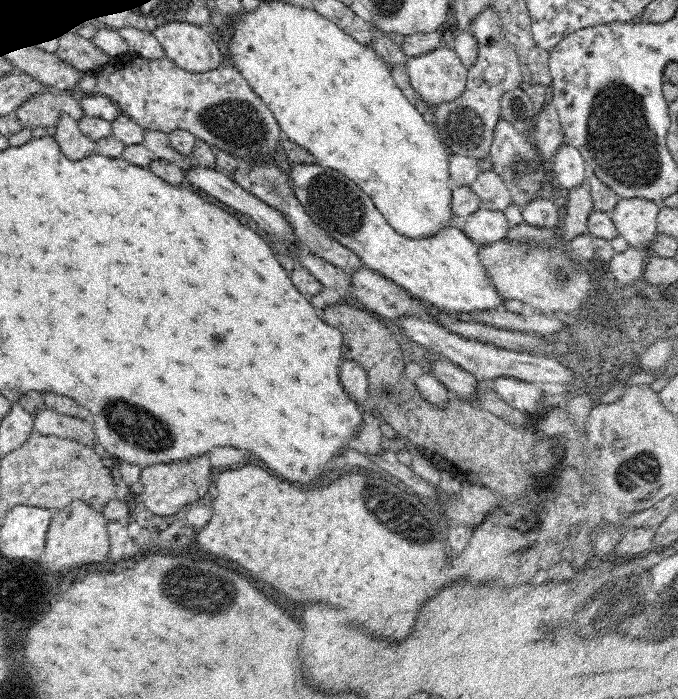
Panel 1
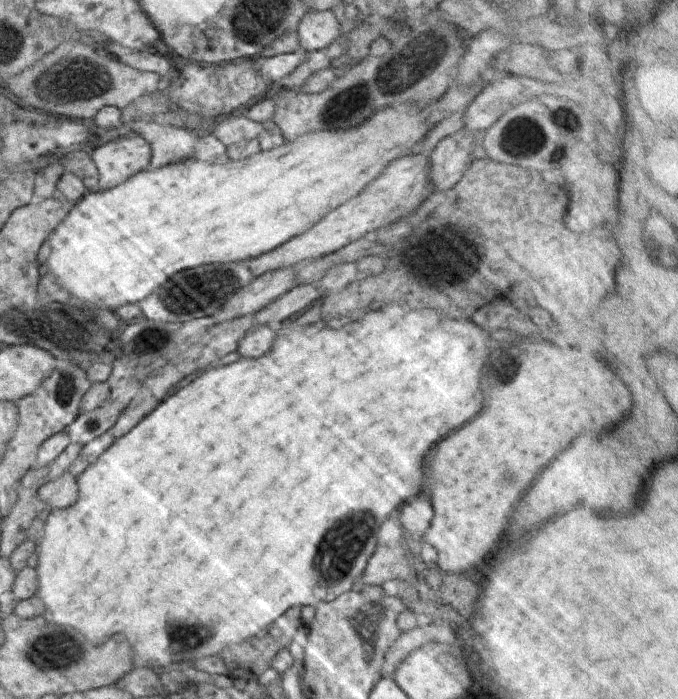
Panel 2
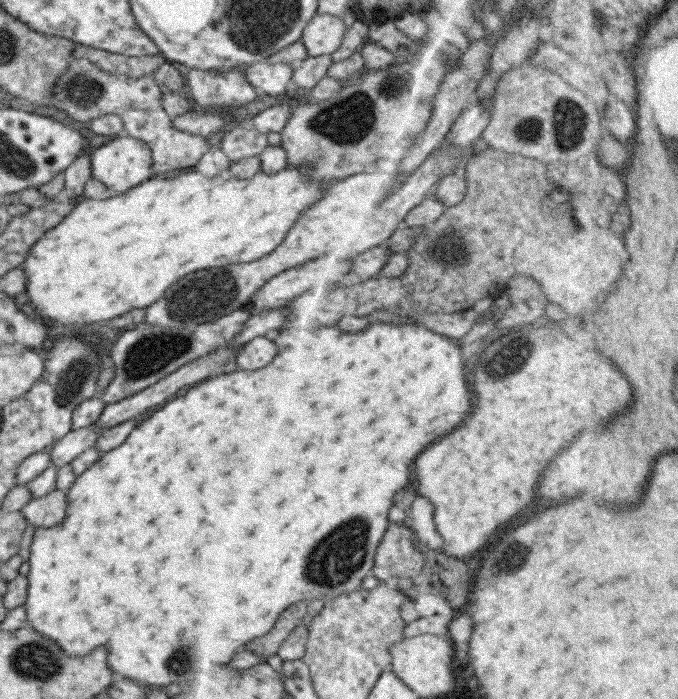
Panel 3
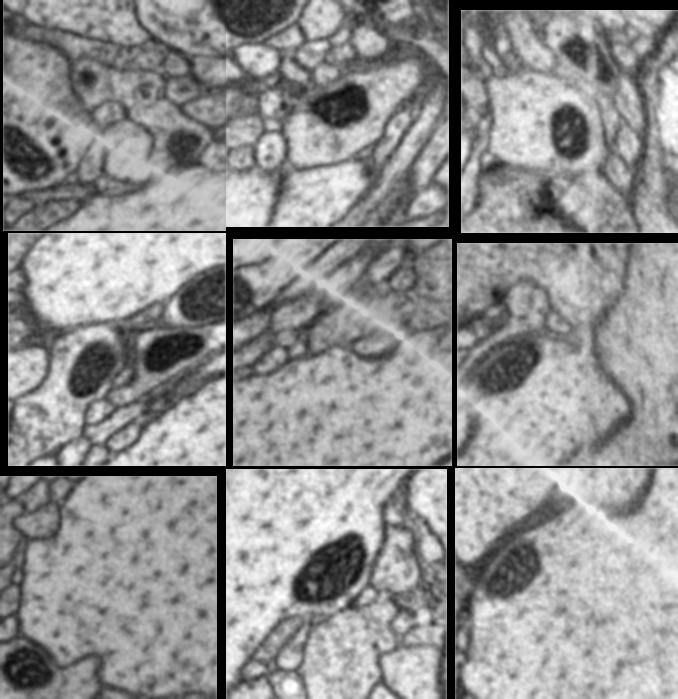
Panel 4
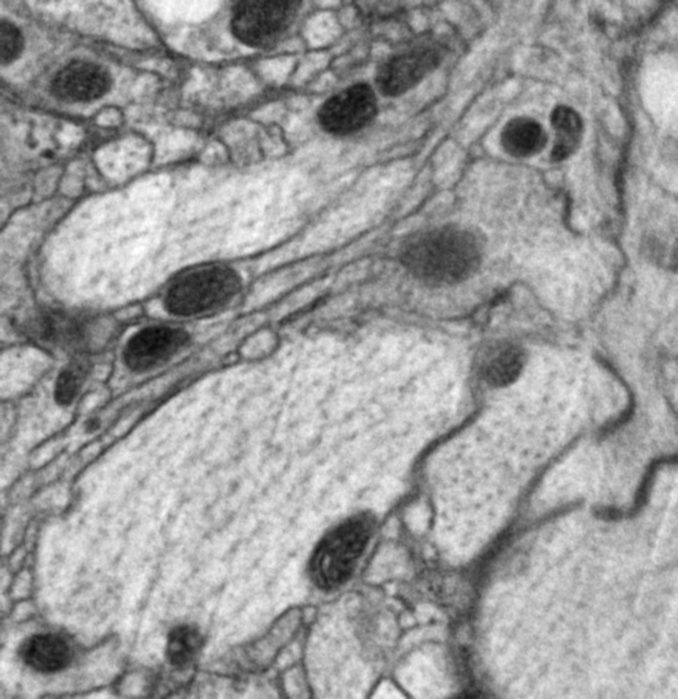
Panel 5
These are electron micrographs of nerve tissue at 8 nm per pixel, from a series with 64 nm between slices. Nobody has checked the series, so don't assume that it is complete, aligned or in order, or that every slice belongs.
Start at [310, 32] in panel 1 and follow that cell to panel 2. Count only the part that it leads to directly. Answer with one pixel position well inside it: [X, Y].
[119, 243]

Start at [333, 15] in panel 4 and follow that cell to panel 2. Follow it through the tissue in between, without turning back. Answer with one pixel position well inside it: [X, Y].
[316, 29]

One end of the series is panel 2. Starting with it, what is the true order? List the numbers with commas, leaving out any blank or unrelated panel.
2, 5, 3, 4, 1

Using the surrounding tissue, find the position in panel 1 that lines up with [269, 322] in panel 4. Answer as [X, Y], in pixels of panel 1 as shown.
[340, 261]

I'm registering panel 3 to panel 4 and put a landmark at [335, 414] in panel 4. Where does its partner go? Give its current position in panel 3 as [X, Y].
[326, 400]

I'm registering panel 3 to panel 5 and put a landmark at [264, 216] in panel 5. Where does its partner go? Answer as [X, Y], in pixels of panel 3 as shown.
[262, 222]

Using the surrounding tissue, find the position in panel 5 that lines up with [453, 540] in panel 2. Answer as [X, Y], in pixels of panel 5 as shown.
[453, 540]

